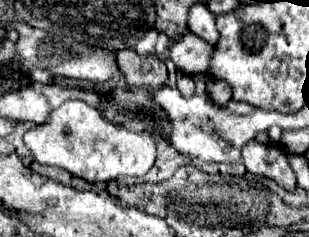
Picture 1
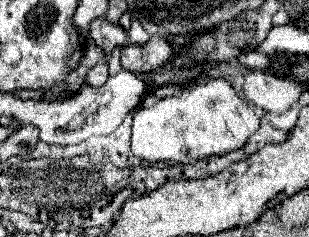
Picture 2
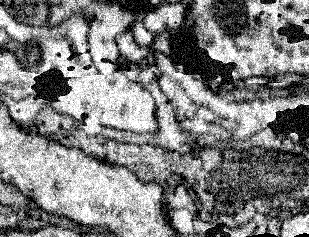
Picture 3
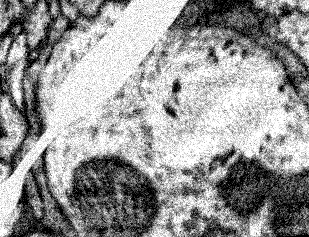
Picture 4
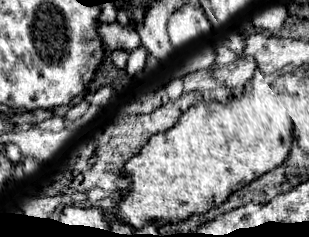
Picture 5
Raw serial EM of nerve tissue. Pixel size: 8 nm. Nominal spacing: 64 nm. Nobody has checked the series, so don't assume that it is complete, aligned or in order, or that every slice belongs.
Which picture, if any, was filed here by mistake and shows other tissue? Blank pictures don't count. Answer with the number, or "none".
4

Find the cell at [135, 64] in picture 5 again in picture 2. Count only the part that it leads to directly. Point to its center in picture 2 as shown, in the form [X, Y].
[136, 35]

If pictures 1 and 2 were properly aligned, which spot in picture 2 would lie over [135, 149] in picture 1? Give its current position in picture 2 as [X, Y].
[150, 132]

